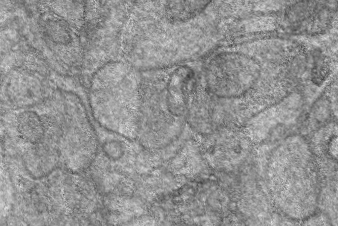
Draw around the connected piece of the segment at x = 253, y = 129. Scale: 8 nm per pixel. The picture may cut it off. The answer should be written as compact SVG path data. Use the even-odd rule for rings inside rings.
M295 89L280 102L251 117L241 128L254 146L266 141L270 131L277 126L295 129L300 123L302 110L303 97L300 91Z

